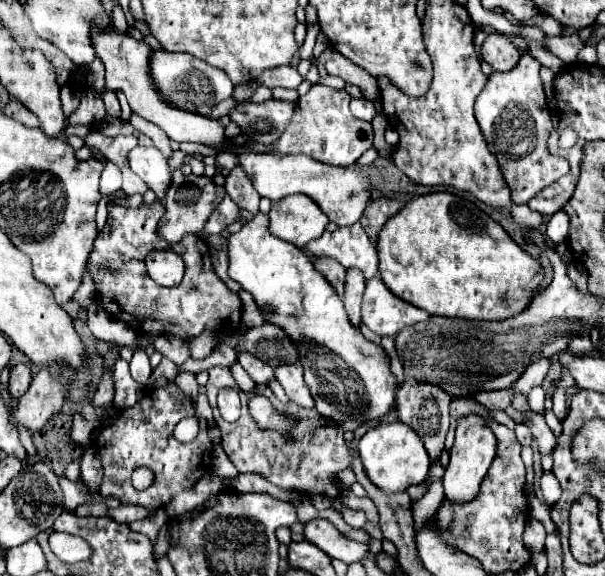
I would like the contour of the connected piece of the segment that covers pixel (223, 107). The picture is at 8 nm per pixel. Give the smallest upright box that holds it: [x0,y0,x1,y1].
[207,98,239,119]

